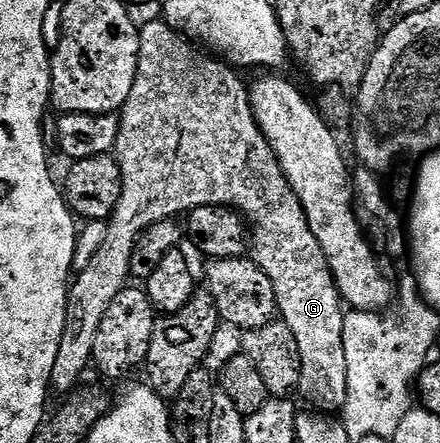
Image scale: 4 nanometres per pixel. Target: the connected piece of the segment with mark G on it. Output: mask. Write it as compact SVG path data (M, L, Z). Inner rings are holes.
M157 18L157 20L151 21L150 24L142 23L140 25L139 62L137 63L137 73L135 74L135 86L131 86L131 94L119 113L121 125L119 126L115 149L117 165L121 171L121 197L107 221L109 229L106 230L105 237L101 240L101 245L94 250L93 257L82 266L81 273L79 273L79 268L76 275L72 277L69 286L69 297L67 298L67 314L65 315L65 325L63 326L63 338L59 342L59 352L55 354L55 366L51 370L51 378L49 379L54 393L72 393L80 385L77 383L80 382L81 375L85 372L85 367L90 367L93 358L93 347L95 346L95 334L99 332L99 322L103 322L103 314L107 314L107 310L111 308L111 302L115 302L117 295L127 286L128 280L125 279L130 279L131 276L129 266L133 246L142 232L160 220L171 220L180 217L180 212L188 214L199 206L223 204L226 208L236 210L243 217L244 223L247 225L247 236L251 241L251 259L253 263L259 266L259 270L263 270L263 274L267 274L267 278L271 278L271 286L275 286L275 298L277 299L277 310L280 319L284 320L287 326L291 326L291 334L295 334L295 343L299 346L299 362L301 363L300 395L305 395L305 400L309 403L306 405L312 406L318 412L333 414L344 406L347 398L347 354L343 354L343 322L345 321L343 301L341 295L337 292L337 284L333 280L327 258L323 254L323 246L319 246L319 238L315 238L315 234L311 234L307 214L303 210L299 198L291 190L291 186L287 182L287 178L267 142L267 138L259 130L259 126L255 122L249 102L249 88L236 75L240 76L230 65L214 58L212 55L206 54L204 51L198 50L172 24L166 24L164 19Z

